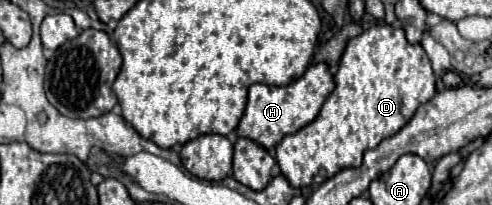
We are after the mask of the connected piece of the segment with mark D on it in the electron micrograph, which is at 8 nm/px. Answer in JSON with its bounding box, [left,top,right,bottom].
[275,24,435,188]

